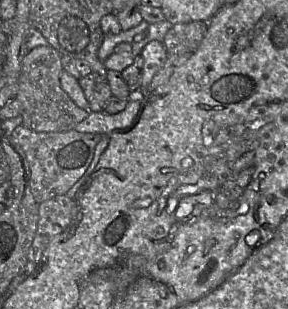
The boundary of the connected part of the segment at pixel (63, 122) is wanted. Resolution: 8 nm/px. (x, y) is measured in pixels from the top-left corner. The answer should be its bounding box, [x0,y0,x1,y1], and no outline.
[16,45,91,132]

